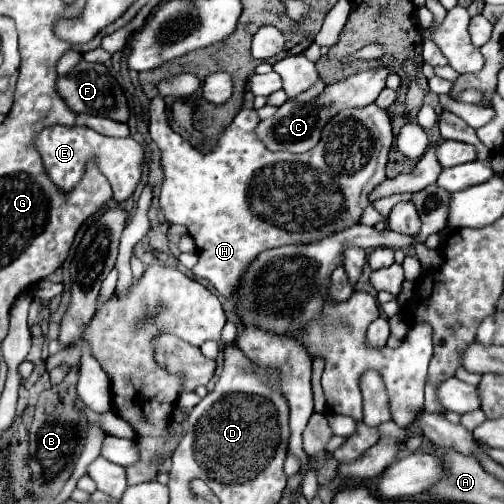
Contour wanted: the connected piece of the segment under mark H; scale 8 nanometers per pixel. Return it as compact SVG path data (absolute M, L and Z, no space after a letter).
M163 98L151 100L149 114L151 114L149 134L161 150L161 162L165 172L159 194L163 216L171 224L187 226L191 238L197 244L199 254L199 262L193 266L193 274L209 280L211 286L231 302L237 302L237 290L241 276L245 274L245 268L249 268L249 262L253 262L263 250L287 244L319 242L325 236L333 236L345 228L355 226L363 210L371 206L365 194L367 186L371 184L371 178L377 172L379 162L377 158L381 152L381 136L377 130L377 122L389 120L389 116L375 104L337 114L333 120L329 120L327 128L323 128L321 142L305 154L269 152L253 132L255 124L260 122L253 108L241 108L235 114L231 126L225 128L217 146L207 154L199 152L177 132L171 130Z

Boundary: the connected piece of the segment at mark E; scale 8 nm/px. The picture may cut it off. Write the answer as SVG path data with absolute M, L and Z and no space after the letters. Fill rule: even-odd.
M77 122L75 128L65 128L63 124L49 126L49 128L41 130L35 140L37 140L37 150L43 158L43 166L45 166L49 180L63 194L71 192L79 184L81 176L85 174L85 164L89 164L89 160L97 162L97 168L101 168L103 176L107 176L107 180L113 188L115 204L123 204L135 192L135 188L141 180L145 152L143 152L143 146L139 142L135 142L133 138L109 138L109 136L103 136L103 134L87 128L85 124Z

